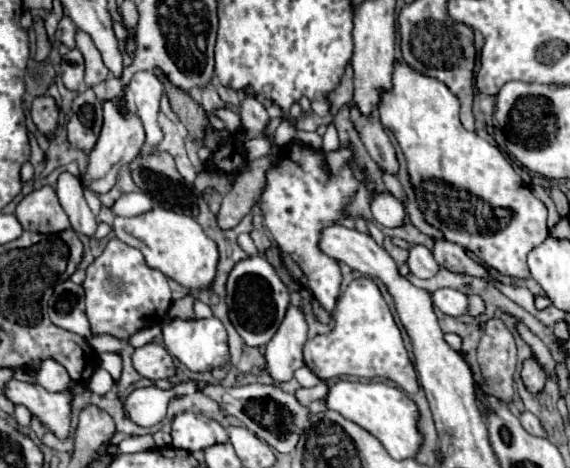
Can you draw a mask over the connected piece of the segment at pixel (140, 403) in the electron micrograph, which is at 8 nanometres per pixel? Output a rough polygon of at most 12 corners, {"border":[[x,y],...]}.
{"border":[[189,380],[162,391],[136,389],[124,407],[136,425],[164,419],[168,401],[193,394],[206,384]]}

